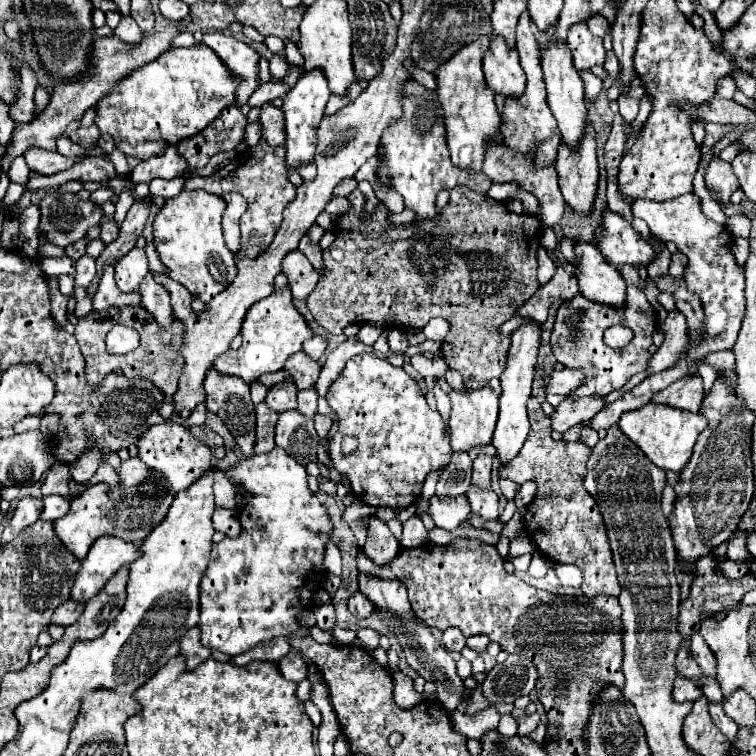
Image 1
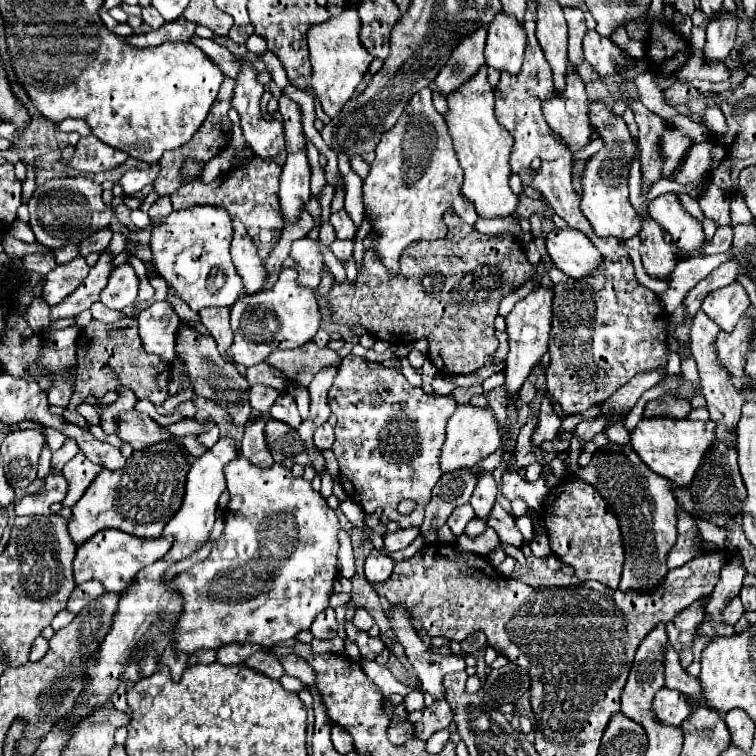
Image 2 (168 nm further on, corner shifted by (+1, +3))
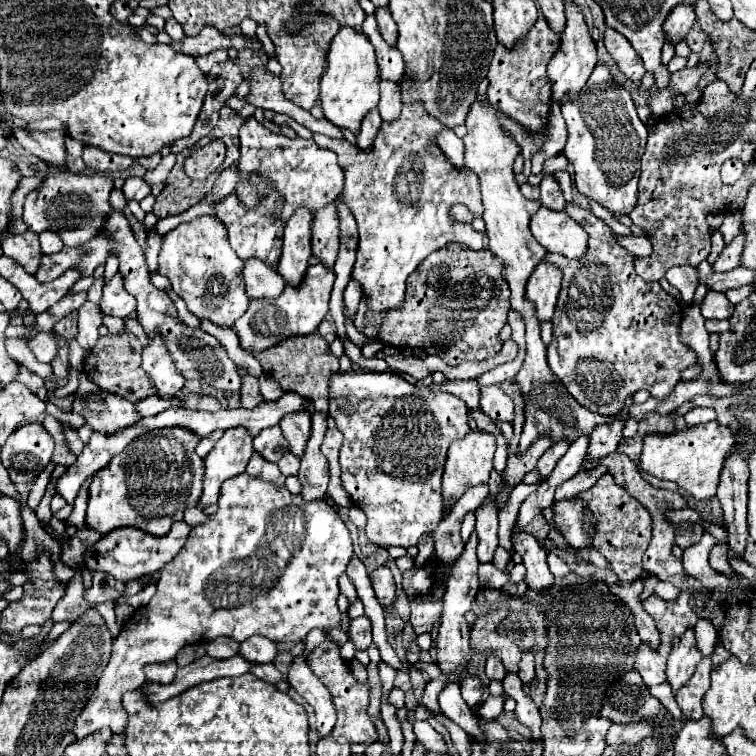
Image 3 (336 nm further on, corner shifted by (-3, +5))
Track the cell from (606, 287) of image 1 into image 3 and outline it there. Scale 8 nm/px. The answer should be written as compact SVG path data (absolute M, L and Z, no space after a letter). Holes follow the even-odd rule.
M540 207L530 219L530 231L548 253L562 253L568 259L578 259L588 247L588 235L566 211Z

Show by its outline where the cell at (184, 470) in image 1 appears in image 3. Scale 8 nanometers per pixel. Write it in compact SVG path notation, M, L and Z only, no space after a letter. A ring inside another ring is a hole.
M82 373L78 381L80 385L74 393L72 411L82 415L94 431L120 431L140 419L128 399L100 389L86 373Z

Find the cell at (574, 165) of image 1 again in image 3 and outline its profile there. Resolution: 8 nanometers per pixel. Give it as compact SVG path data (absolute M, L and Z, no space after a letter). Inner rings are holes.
M566 1L566 27L560 35L560 47L558 47L558 51L554 53L554 57L550 59L550 65L548 65L548 77L552 81L552 99L556 103L560 103L564 93L578 95L584 89L584 83L590 77L596 63L598 63L596 43L590 37L586 19L584 19L584 15L580 13L580 7L574 1Z

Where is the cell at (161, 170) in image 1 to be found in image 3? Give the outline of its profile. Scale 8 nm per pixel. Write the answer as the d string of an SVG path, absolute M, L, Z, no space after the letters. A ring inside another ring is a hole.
M128 177L124 187L122 187L122 193L126 197L126 201L142 201L146 195L150 195L150 185L142 179L142 177Z

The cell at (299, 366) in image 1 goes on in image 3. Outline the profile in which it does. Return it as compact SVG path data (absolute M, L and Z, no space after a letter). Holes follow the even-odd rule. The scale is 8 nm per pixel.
M320 333L310 335L296 335L288 337L274 347L260 351L254 355L264 373L270 375L282 391L296 391L300 395L310 395L314 409L320 413L328 413L328 379L332 373L338 371L338 359L328 351L328 343L322 339Z

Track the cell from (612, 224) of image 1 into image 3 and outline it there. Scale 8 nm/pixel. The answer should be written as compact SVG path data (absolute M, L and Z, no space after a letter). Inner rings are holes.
M598 63L594 67L588 83L584 85L584 91L580 91L580 95L574 99L568 99L568 95L564 95L564 99L560 101L560 109L562 109L562 117L566 121L566 129L568 129L568 141L566 141L566 147L562 153L574 165L576 189L586 197L596 199L608 211L628 215L628 211L632 211L632 207L636 205L640 157L644 155L646 137L648 137L646 125L638 119L638 113L636 113L636 107L634 107L634 101L632 101L628 89L612 77L606 63Z

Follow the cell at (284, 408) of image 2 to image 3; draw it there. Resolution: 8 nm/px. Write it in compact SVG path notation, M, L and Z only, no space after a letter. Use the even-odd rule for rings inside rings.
M296 411L296 415L286 415L280 421L280 429L290 445L290 453L294 453L298 459L304 457L306 443L310 439L310 413L308 411Z

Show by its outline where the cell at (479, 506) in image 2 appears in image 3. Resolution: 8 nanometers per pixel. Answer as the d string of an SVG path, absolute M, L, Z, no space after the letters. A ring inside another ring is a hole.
M484 501L476 509L476 533L478 533L478 561L492 563L494 551L498 547L498 517L492 501Z

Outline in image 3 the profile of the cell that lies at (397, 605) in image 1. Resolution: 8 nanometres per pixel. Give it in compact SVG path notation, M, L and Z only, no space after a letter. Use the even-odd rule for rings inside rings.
M448 685L448 687L444 687L444 691L440 693L438 701L440 701L442 713L450 721L454 721L460 729L464 729L472 741L478 741L478 743L486 745L484 729L480 727L478 717L474 715L474 711L468 709L468 705L464 703L464 699L460 695L460 685Z

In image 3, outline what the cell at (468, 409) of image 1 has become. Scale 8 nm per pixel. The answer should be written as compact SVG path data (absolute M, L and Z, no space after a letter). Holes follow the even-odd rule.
M470 431L464 441L452 443L442 477L442 499L460 499L466 489L488 483L494 451L496 441L484 431Z

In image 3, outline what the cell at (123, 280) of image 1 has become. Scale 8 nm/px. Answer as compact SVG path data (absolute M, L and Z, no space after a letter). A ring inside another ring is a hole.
M112 277L110 283L104 285L104 295L100 299L100 309L104 315L112 315L112 317L126 317L130 313L136 311L136 299L132 299L132 295L128 295L128 291L124 291L124 287L120 287L120 277Z

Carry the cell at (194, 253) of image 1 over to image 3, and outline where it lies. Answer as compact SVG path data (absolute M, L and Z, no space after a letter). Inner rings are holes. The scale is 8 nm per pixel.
M198 217L164 235L158 263L160 275L166 275L172 281L172 289L198 319L208 319L218 327L232 329L234 321L244 315L250 305L244 295L244 261L232 251L228 237L224 235L224 225L214 217Z

